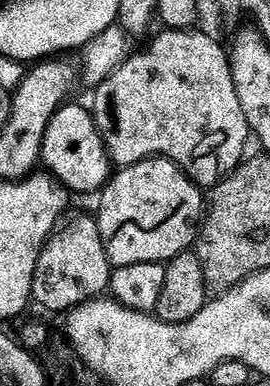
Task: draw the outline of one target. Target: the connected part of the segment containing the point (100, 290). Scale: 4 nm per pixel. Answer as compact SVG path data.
M81 216L65 230L60 229L46 241L34 259L30 275L30 295L43 307L68 311L102 295L110 285L111 263L106 256L96 219Z

